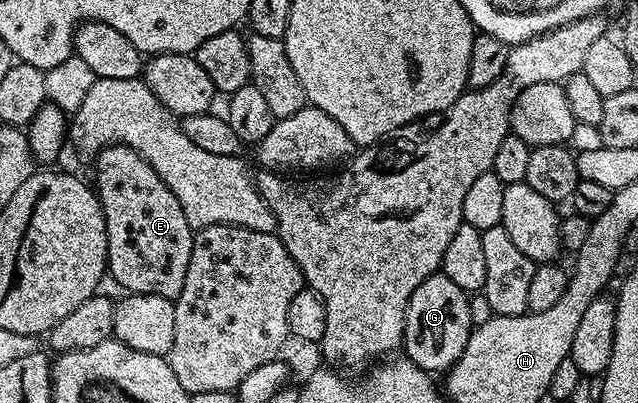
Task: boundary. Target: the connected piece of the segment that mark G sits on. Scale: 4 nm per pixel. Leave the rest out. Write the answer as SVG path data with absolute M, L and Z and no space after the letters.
M441 273L429 275L408 301L405 358L412 360L421 371L445 373L460 357L460 353L464 353L464 345L468 345L471 330L470 295Z

